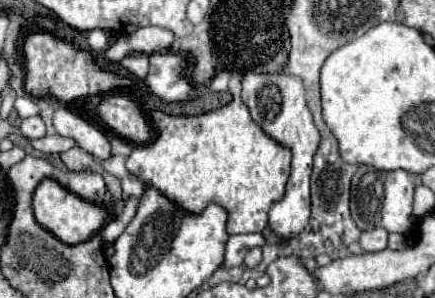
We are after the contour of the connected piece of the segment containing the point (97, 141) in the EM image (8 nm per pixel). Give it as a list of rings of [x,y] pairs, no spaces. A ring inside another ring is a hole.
[[[66,105],[55,110],[53,126],[61,136],[73,138],[77,142],[77,146],[81,146],[91,156],[101,158],[101,160],[111,156],[107,136],[103,132],[99,132],[95,126],[91,126],[89,122],[85,122],[81,116],[73,114]]]

